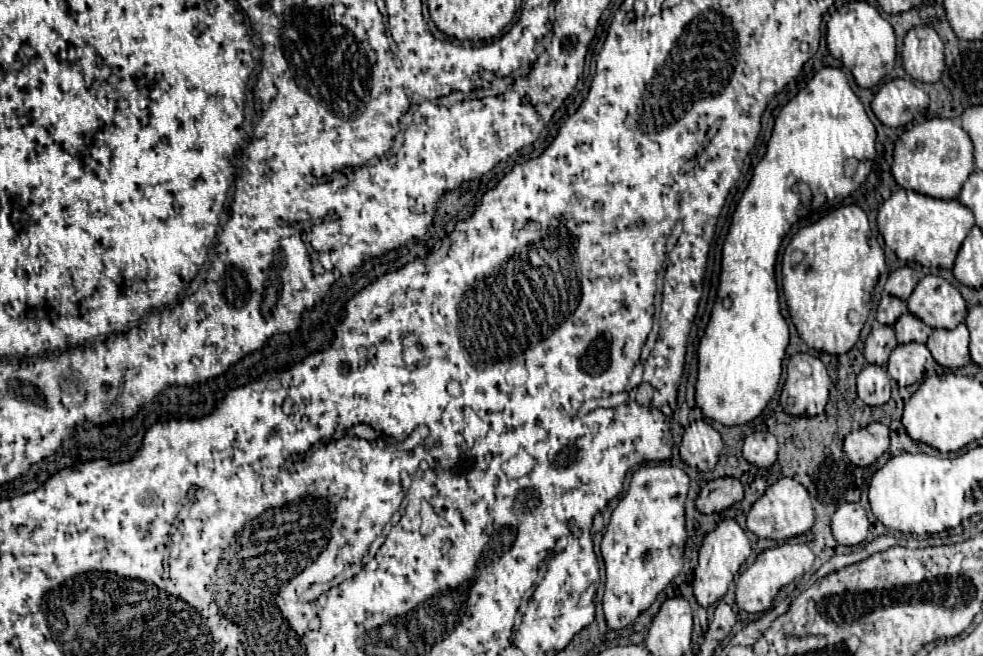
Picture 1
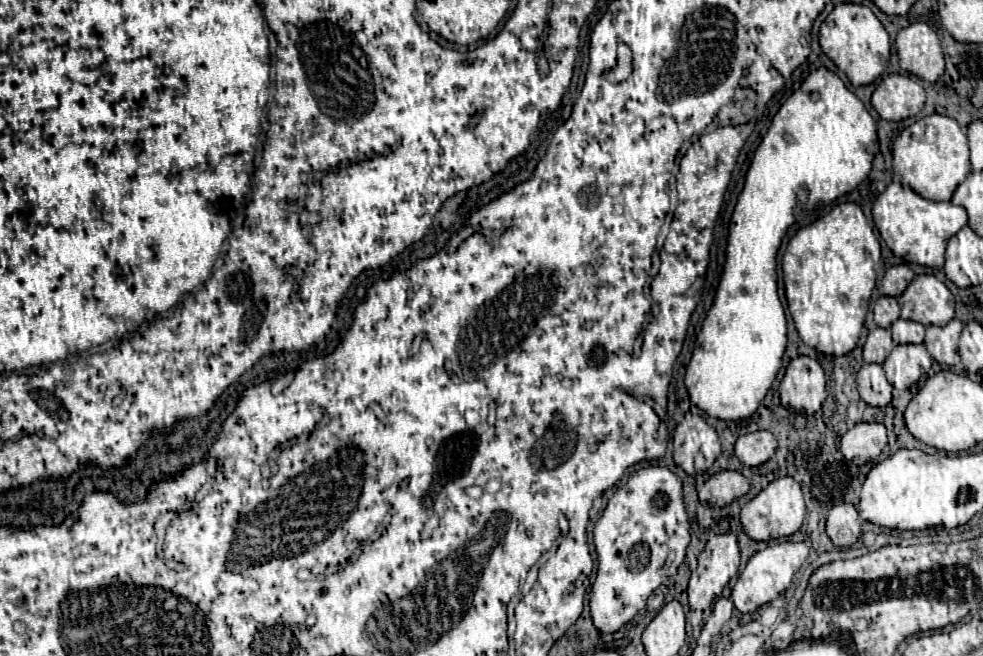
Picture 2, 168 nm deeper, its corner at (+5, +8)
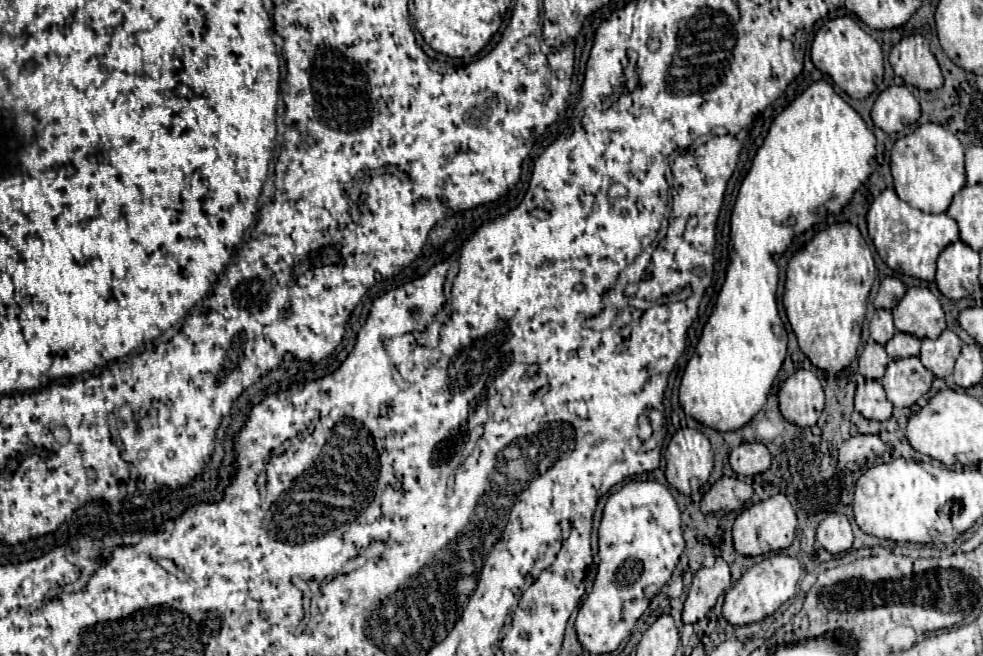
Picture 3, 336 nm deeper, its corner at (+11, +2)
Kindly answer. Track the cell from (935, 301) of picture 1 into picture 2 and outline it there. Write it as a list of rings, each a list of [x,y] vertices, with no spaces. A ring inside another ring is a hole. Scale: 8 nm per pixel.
[[[918,275],[898,297],[902,319],[928,325],[946,325],[954,317],[954,297],[934,275]]]

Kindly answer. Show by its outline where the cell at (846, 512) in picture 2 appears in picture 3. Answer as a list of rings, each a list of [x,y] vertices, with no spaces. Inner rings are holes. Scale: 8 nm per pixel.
[[[828,515],[816,531],[816,541],[830,553],[844,553],[852,547],[852,527],[846,515]]]

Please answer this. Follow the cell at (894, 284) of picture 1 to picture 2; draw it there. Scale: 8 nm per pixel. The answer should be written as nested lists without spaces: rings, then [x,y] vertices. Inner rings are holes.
[[[894,265],[884,273],[882,279],[882,295],[888,297],[900,297],[906,289],[906,285],[914,279],[914,273],[906,265]]]

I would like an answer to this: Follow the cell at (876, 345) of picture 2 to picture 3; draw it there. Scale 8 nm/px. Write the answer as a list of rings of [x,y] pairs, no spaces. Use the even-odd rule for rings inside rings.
[[[868,341],[864,345],[864,351],[858,359],[858,371],[866,377],[866,379],[882,379],[886,365],[888,365],[888,355],[884,351],[884,347],[876,341]]]

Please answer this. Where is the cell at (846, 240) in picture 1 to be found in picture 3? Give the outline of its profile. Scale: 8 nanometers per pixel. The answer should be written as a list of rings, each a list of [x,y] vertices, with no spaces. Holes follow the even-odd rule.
[[[844,221],[818,231],[792,255],[786,269],[784,309],[802,353],[814,367],[836,373],[850,365],[860,343],[866,299],[870,297],[876,267],[856,225]]]

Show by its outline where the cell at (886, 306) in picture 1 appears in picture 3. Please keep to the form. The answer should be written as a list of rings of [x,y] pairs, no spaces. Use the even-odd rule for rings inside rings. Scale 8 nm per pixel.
[[[876,309],[872,321],[870,321],[870,335],[876,343],[886,343],[896,333],[892,323],[892,313],[888,309]]]

